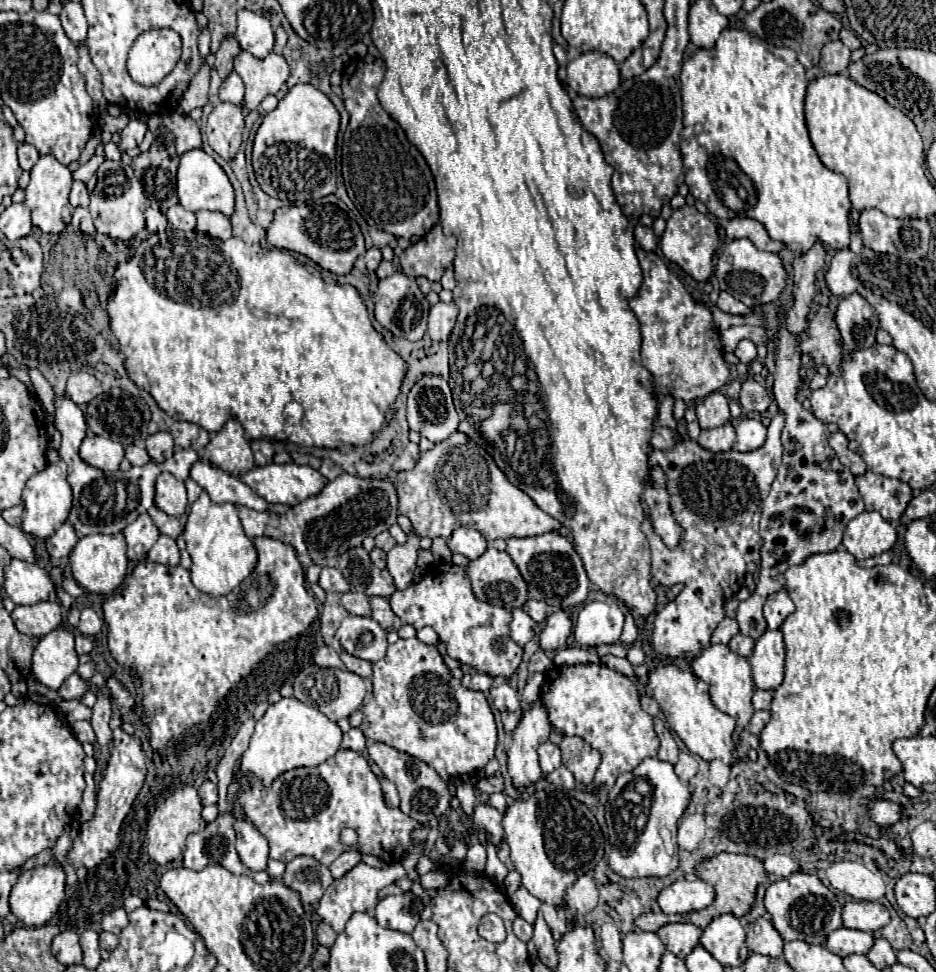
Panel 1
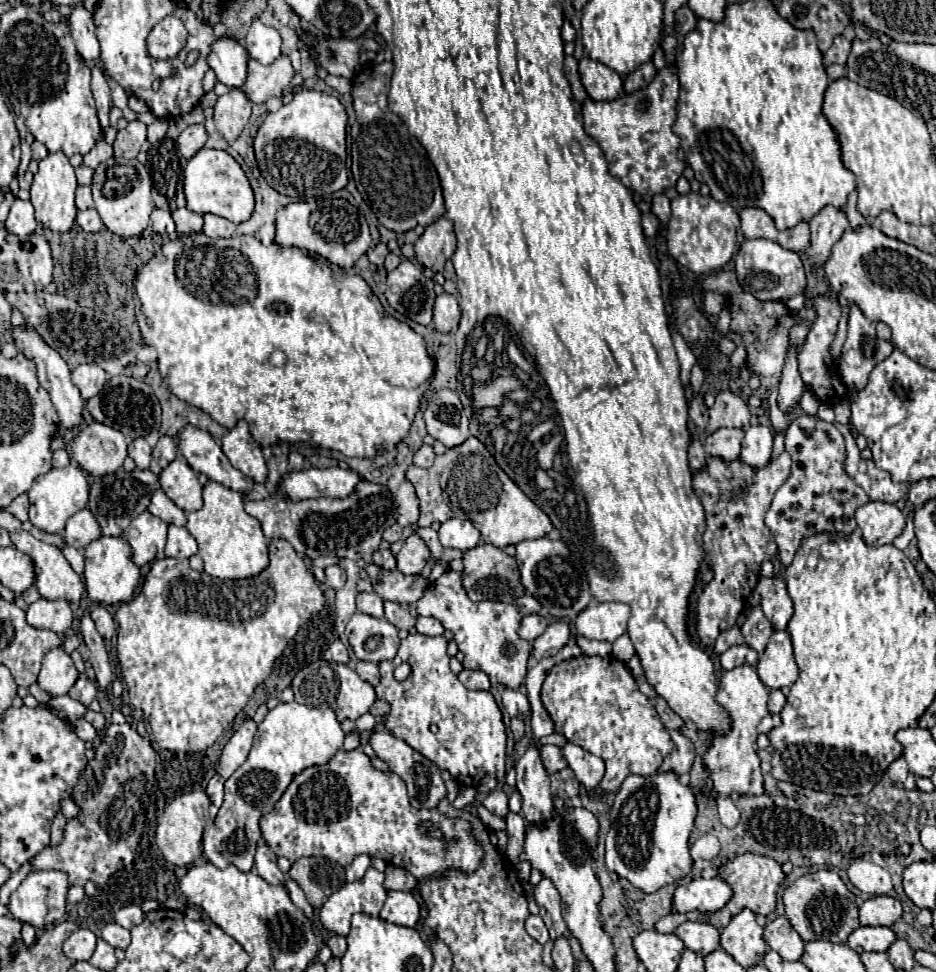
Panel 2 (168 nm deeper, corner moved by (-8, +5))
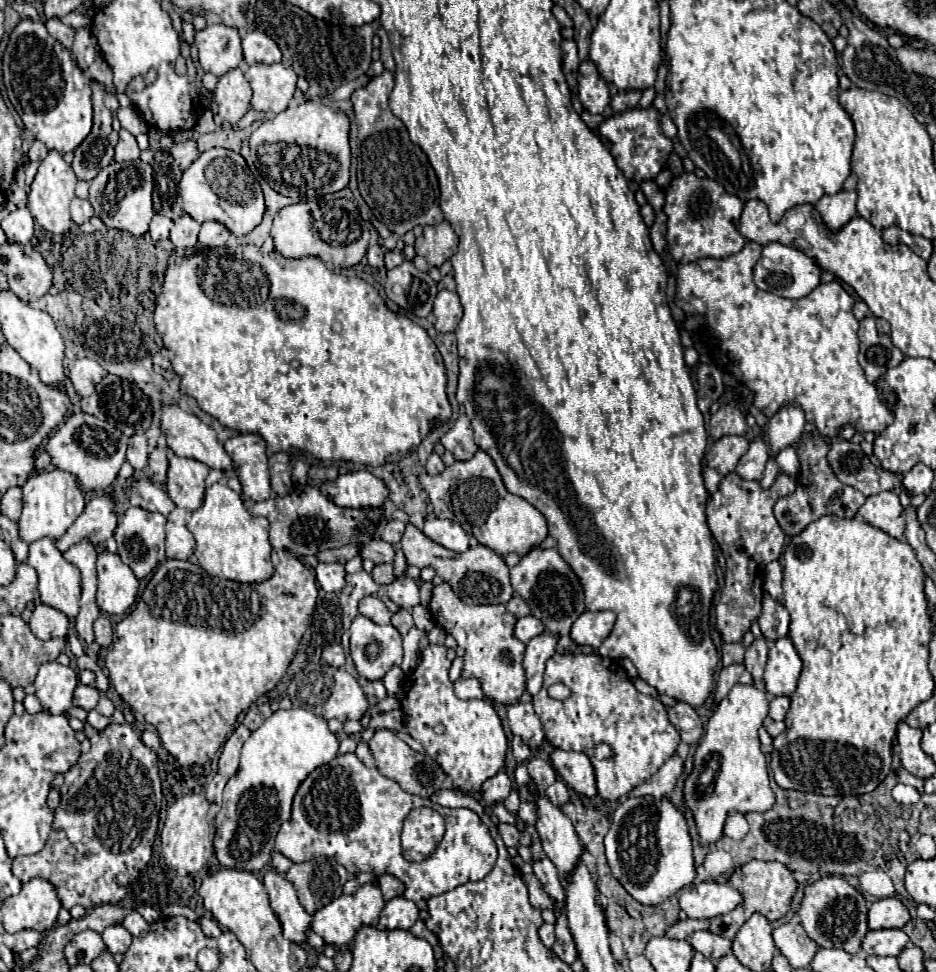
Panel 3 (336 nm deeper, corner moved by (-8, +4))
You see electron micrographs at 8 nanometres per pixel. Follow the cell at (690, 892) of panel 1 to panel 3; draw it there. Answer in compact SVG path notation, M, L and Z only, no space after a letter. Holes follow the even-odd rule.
M714 880L692 884L680 894L680 908L688 918L714 918L732 912L740 902L742 896L736 888Z

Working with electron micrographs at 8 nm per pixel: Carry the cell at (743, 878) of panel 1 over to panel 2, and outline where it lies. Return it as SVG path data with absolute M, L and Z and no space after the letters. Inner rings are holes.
M744 853L744 855L738 855L734 859L730 859L728 863L724 863L720 867L720 877L732 887L734 895L732 899L726 903L724 909L716 911L716 913L672 913L672 915L666 915L662 917L658 923L656 923L656 931L658 933L674 933L678 929L678 925L682 925L684 921L704 921L704 923L710 923L718 929L724 929L728 925L728 921L740 913L742 909L752 909L756 915L770 915L774 909L776 909L776 895L778 895L778 889L784 881L784 871L782 871L782 865L770 857L762 857L762 855L756 855L756 853Z

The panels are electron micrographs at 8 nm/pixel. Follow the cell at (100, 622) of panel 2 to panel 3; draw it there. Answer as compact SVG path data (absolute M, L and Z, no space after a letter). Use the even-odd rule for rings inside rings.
M100 614L100 618L94 622L94 634L96 634L96 642L100 646L110 646L112 644L114 630L112 630L112 624L110 624L108 616Z

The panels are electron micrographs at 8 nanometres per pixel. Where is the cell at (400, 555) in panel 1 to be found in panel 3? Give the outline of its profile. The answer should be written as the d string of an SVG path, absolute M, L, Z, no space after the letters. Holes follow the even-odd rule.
M398 510L389 518L405 523L406 528L404 536L400 540L400 546L404 550L406 562L410 566L418 566L418 568L432 566L436 570L436 574L452 586L452 590L460 596L460 600L464 604L506 604L514 596L514 588L510 584L510 570L508 570L504 558L500 554L496 554L494 550L490 550L488 546L476 544L474 548L470 546L466 552L458 554L458 552L442 548L440 544L430 540L422 530L408 524L408 515L404 511Z

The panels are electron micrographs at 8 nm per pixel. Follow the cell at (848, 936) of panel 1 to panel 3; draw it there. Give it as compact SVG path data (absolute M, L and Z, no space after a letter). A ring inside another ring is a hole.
M870 930L862 940L862 950L876 956L898 956L908 944L902 930Z

